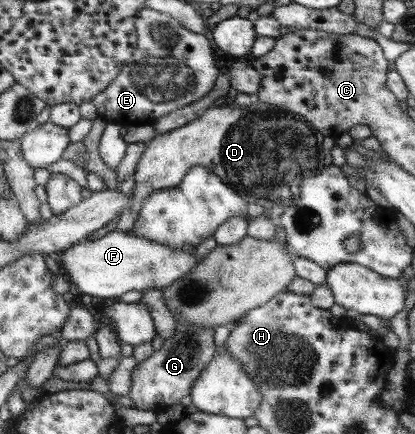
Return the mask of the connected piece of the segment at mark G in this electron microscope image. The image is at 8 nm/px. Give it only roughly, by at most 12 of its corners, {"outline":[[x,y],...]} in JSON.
{"outline":[[175,319],[130,372],[136,410],[178,404],[215,355],[213,329]]}

